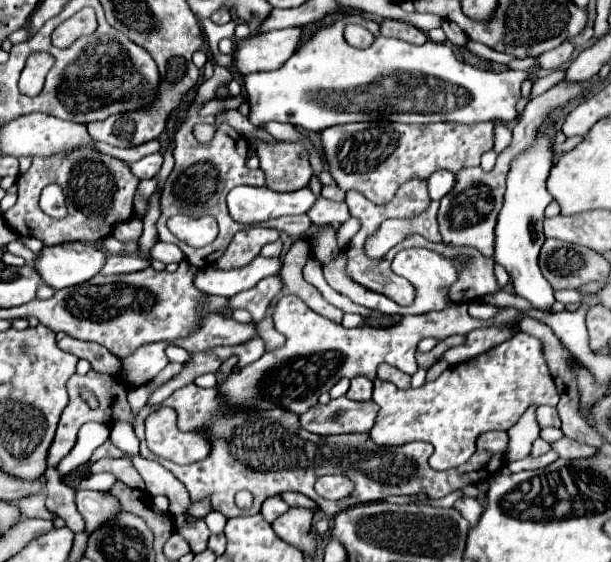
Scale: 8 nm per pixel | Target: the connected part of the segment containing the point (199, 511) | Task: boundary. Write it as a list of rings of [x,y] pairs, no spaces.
[[[210,498],[198,500],[198,502],[194,502],[194,504],[188,508],[188,514],[196,516],[196,518],[204,518],[208,512],[212,512],[212,506],[210,506]]]

